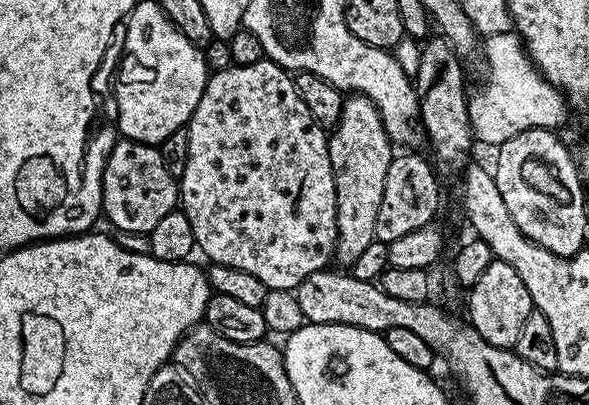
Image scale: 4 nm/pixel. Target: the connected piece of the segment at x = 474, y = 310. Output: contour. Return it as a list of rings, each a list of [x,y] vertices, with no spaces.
[[[493,261],[481,277],[471,288],[467,299],[467,311],[469,322],[477,333],[489,345],[494,347],[505,347],[513,349],[517,345],[517,336],[521,334],[521,328],[525,325],[525,317],[533,309],[529,289],[525,289],[525,281],[517,277],[517,269],[513,265],[505,265],[498,261]]]

